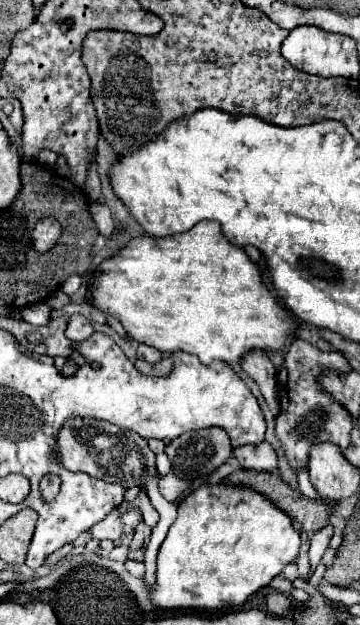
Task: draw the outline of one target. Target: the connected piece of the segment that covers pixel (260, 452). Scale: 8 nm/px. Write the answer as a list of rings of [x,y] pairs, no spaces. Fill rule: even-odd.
[[[269,443],[259,445],[243,445],[233,449],[233,457],[239,461],[241,469],[249,471],[269,471],[273,473],[277,469],[277,455],[271,449]]]

